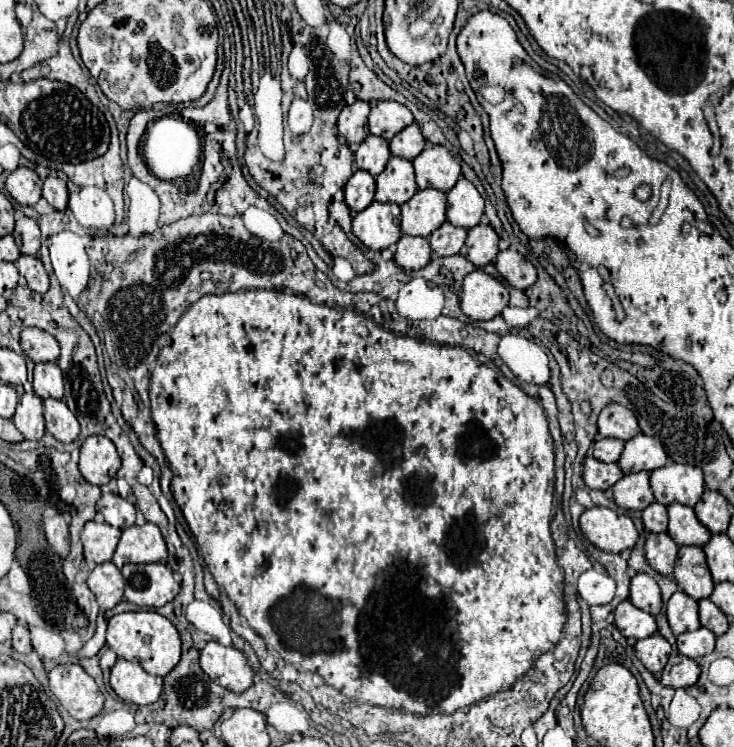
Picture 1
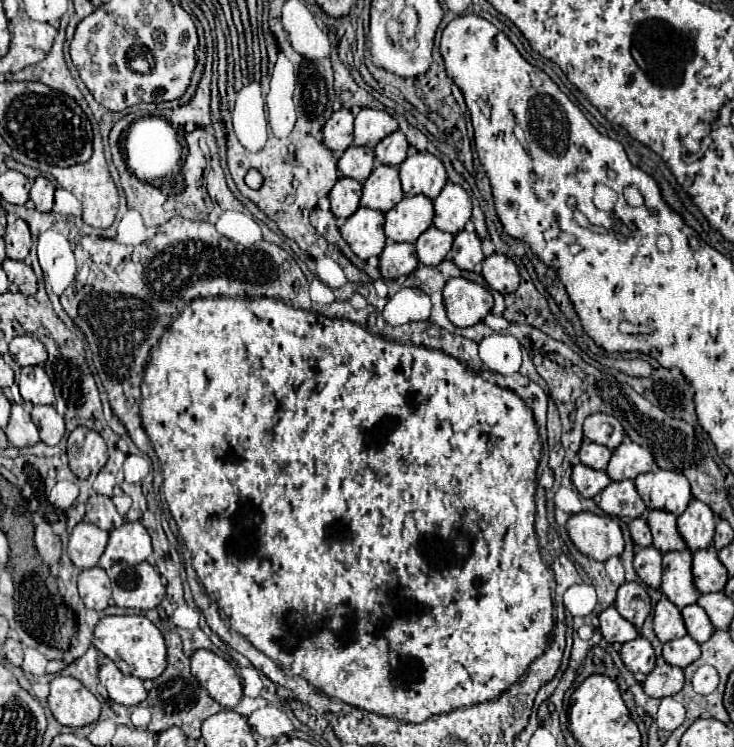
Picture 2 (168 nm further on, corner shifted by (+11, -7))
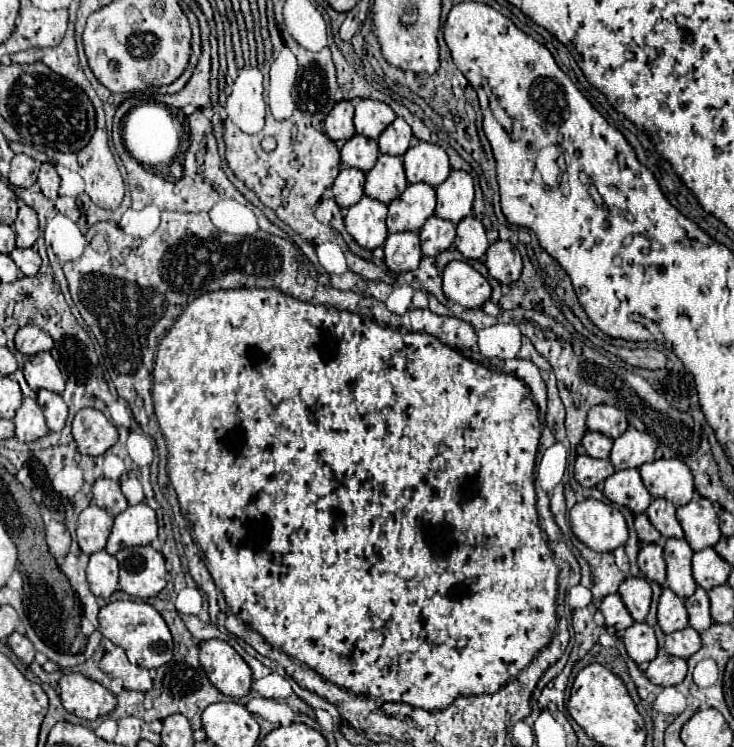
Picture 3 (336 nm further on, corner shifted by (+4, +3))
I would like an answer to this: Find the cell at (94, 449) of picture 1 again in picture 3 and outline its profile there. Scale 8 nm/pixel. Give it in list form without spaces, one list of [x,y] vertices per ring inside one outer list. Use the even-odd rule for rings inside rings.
[[[84,407],[72,421],[72,437],[82,455],[102,455],[118,441],[118,431],[102,411]]]

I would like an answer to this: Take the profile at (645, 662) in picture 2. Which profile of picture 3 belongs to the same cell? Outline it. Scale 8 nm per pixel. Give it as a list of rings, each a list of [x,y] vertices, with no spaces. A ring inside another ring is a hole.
[[[648,623],[630,625],[626,629],[622,641],[624,641],[626,653],[636,661],[636,665],[648,663],[648,661],[652,661],[656,657],[658,643],[656,643],[654,629]]]

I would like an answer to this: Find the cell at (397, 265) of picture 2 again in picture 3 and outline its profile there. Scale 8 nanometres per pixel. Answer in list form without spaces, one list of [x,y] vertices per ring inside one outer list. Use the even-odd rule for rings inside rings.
[[[390,233],[384,243],[384,263],[394,273],[416,269],[422,259],[418,233]]]

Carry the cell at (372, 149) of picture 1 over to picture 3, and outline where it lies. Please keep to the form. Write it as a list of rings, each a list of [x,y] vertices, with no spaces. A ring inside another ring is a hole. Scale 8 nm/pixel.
[[[354,135],[340,149],[340,161],[348,167],[356,167],[364,173],[372,169],[378,159],[378,143],[364,135]]]

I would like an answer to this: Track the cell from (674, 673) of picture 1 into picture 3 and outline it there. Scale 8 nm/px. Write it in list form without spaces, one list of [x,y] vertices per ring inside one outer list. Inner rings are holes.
[[[662,653],[650,661],[650,665],[644,673],[654,685],[662,685],[662,687],[678,685],[686,677],[686,661],[680,657]]]

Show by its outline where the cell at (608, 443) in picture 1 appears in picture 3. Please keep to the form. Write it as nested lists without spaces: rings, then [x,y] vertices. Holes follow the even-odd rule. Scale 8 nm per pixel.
[[[586,431],[584,439],[582,439],[582,447],[586,449],[586,453],[588,453],[590,457],[608,459],[610,449],[612,449],[612,439],[610,439],[610,437],[604,437],[602,433]]]

